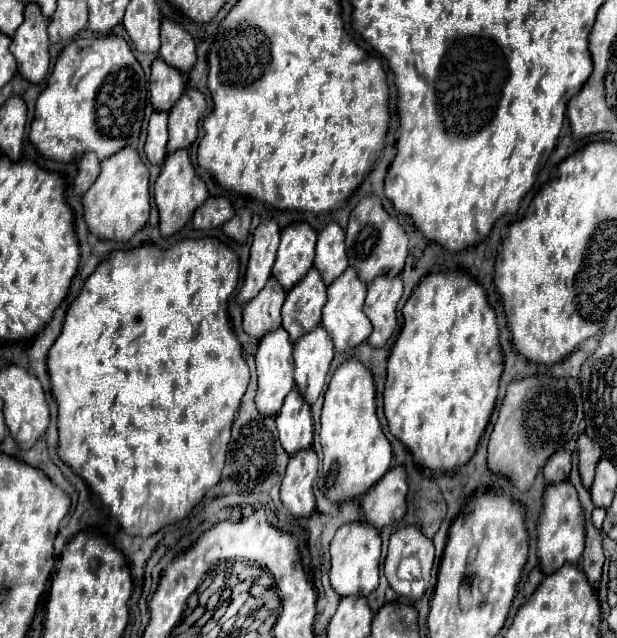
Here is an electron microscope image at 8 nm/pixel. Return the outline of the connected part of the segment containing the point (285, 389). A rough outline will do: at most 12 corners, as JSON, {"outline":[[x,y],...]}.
{"outline":[[260,339],[256,409],[276,417],[294,389],[292,343]]}

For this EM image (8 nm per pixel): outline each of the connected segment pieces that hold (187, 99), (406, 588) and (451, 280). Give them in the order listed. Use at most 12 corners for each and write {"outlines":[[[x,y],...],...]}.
{"outlines":[[[186,89],[170,109],[168,153],[190,147],[206,109],[204,95]],[[414,525],[392,533],[384,573],[390,587],[412,597],[410,583],[396,577],[404,557],[418,557],[428,581],[432,541]],[[426,275],[384,417],[420,467],[476,453],[504,361],[482,285]]]}

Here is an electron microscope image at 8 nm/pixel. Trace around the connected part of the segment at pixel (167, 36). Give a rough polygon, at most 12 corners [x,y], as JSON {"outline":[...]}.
{"outline":[[164,19],[160,59],[180,73],[196,63],[192,35]]}

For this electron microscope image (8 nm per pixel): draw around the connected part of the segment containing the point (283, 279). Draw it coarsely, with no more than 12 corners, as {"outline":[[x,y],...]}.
{"outline":[[282,229],[272,275],[290,291],[310,271],[316,231]]}

